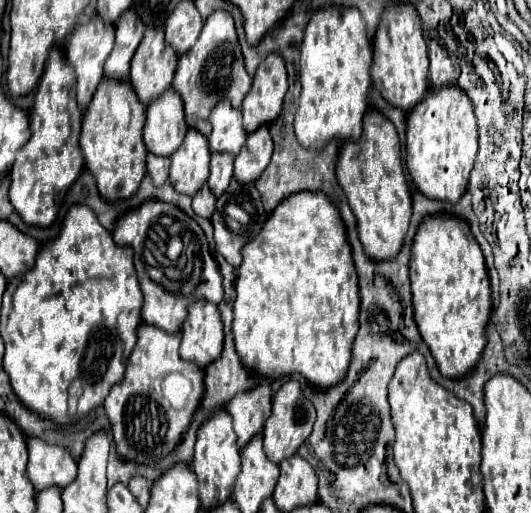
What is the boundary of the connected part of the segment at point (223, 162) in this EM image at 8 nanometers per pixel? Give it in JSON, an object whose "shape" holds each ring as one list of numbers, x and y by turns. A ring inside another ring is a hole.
{"shape":[[212,152,212,158,210,158,210,178,208,178,208,186,212,190,212,194,218,198,230,184,232,180,232,162,234,162,234,156,232,154,216,154]]}

